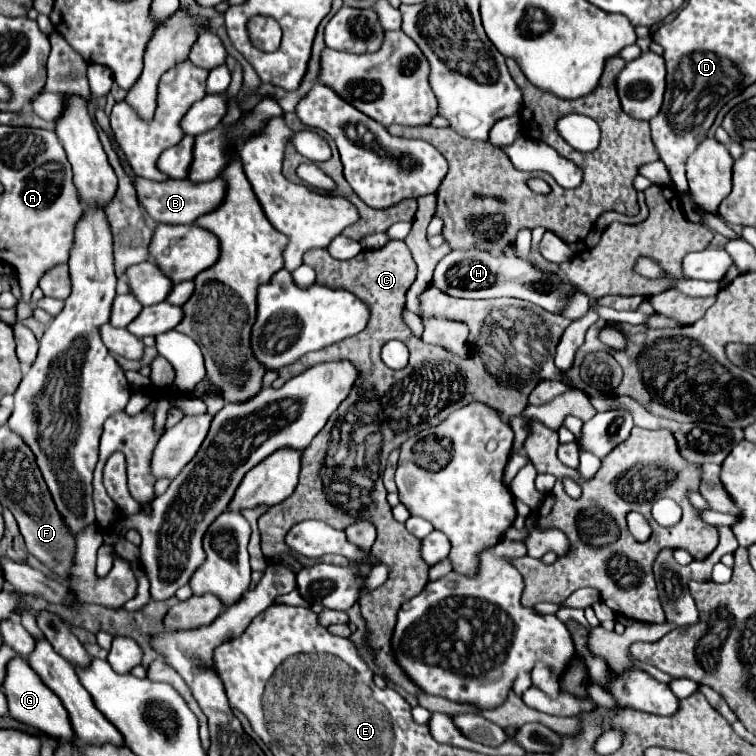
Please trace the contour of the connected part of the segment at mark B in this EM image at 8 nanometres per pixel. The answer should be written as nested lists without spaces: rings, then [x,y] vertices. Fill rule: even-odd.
[[[135,176],[133,178],[133,186],[135,186],[137,200],[139,200],[141,208],[157,224],[191,224],[199,216],[203,216],[205,212],[213,210],[213,206],[221,204],[223,190],[225,190],[225,182],[221,182],[219,178],[215,178],[211,182],[193,184],[189,180],[157,182],[157,180],[147,180],[147,178]]]

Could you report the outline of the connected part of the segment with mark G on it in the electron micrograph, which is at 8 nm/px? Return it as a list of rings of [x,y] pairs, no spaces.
[[[17,656],[17,660],[13,660],[13,664],[9,664],[3,688],[5,688],[7,702],[9,702],[9,714],[15,720],[19,720],[21,724],[27,724],[31,728],[37,728],[41,734],[53,738],[55,742],[71,742],[75,738],[75,732],[69,724],[69,714],[65,712],[65,706],[61,704],[61,700],[57,700],[55,692],[51,692],[43,684],[43,680],[29,668],[27,660]]]

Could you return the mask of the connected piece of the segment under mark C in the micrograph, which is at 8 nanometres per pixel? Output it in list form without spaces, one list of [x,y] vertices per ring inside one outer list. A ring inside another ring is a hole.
[[[391,240],[380,249],[363,249],[361,254],[345,262],[333,260],[329,254],[321,250],[309,250],[303,256],[303,262],[317,272],[317,282],[321,286],[345,288],[351,294],[355,294],[359,300],[363,300],[371,312],[371,318],[365,330],[359,332],[357,336],[345,338],[337,344],[331,344],[329,348],[303,356],[297,364],[279,370],[279,378],[273,382],[273,386],[279,388],[293,376],[321,362],[349,360],[359,370],[359,380],[355,380],[349,396],[331,414],[331,418],[327,420],[323,430],[313,438],[309,448],[303,450],[301,474],[295,492],[281,504],[271,506],[263,516],[259,516],[263,554],[267,560],[273,560],[279,554],[290,553],[303,567],[310,567],[315,562],[347,566],[349,560],[341,555],[325,555],[316,560],[298,555],[287,548],[283,538],[291,530],[291,526],[309,518],[327,522],[337,530],[345,530],[347,526],[359,520],[373,522],[377,528],[377,542],[373,546],[373,554],[381,564],[389,568],[389,578],[381,588],[373,590],[371,594],[359,600],[361,616],[365,620],[365,630],[367,630],[365,646],[371,650],[375,666],[383,670],[383,676],[387,680],[405,688],[409,694],[421,694],[419,688],[413,688],[413,684],[409,684],[409,678],[401,672],[401,668],[393,664],[393,654],[389,652],[389,634],[393,632],[393,624],[401,604],[405,600],[411,600],[413,596],[417,596],[417,592],[425,588],[429,566],[421,560],[417,552],[419,538],[407,532],[405,524],[393,518],[391,506],[385,500],[387,492],[383,486],[383,472],[385,472],[387,456],[417,430],[429,428],[431,424],[443,420],[449,412],[473,400],[487,404],[487,396],[489,396],[491,408],[501,412],[501,416],[509,418],[515,416],[517,412],[523,412],[523,408],[527,406],[527,398],[535,388],[535,380],[559,380],[567,386],[585,388],[585,384],[581,384],[579,380],[579,362],[585,356],[585,352],[599,350],[599,342],[601,342],[599,332],[605,328],[605,322],[597,320],[595,324],[589,326],[585,344],[577,350],[571,370],[561,372],[553,364],[553,356],[555,356],[555,346],[563,330],[571,324],[571,320],[557,314],[545,314],[545,318],[539,318],[545,322],[529,326],[527,332],[517,332],[519,328],[513,326],[513,336],[511,336],[511,330],[507,330],[509,324],[515,324],[517,320],[533,320],[533,308],[537,306],[516,299],[511,304],[511,298],[501,298],[501,300],[451,298],[439,292],[439,288],[429,286],[419,294],[421,316],[459,320],[469,326],[467,360],[457,360],[457,356],[453,356],[445,348],[441,348],[441,356],[433,360],[433,348],[423,344],[423,340],[415,338],[401,318],[401,310],[405,306],[405,292],[413,282],[413,276],[417,274],[417,266],[404,241]],[[473,318],[477,318],[477,324],[469,321]],[[393,338],[401,340],[411,352],[409,364],[403,370],[389,370],[379,358],[381,346]]]

